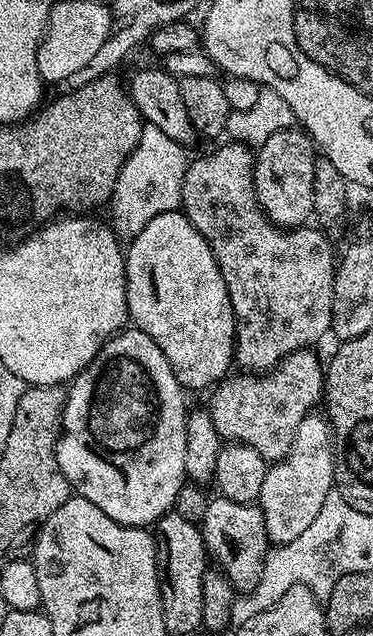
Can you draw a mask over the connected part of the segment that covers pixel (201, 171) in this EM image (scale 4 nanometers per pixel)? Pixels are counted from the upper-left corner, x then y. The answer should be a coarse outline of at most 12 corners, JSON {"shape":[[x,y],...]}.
{"shape":[[255,151],[183,178],[235,314],[234,366],[266,373],[331,329],[337,255],[269,221]]}

